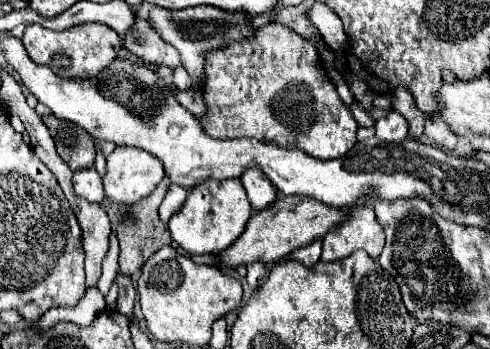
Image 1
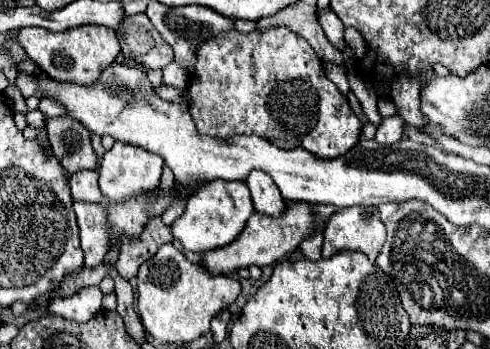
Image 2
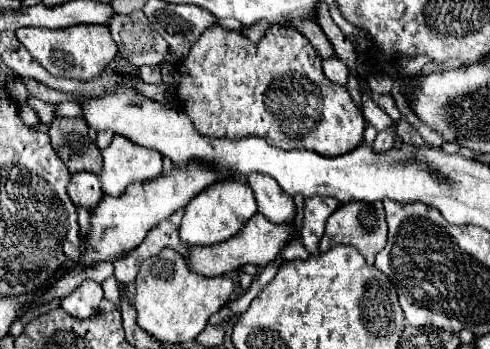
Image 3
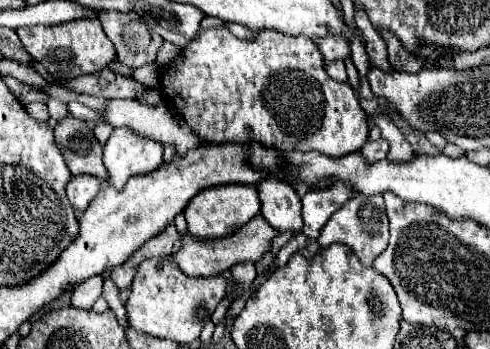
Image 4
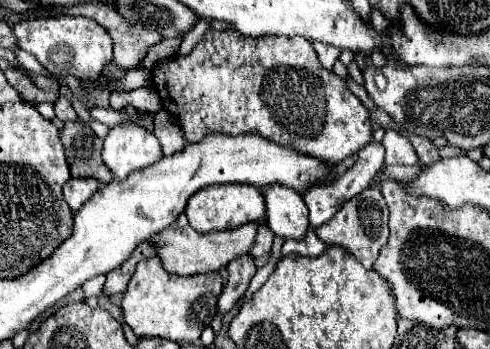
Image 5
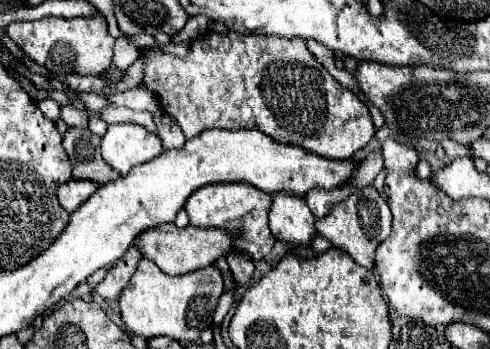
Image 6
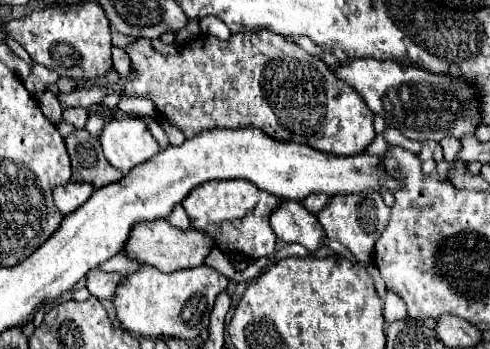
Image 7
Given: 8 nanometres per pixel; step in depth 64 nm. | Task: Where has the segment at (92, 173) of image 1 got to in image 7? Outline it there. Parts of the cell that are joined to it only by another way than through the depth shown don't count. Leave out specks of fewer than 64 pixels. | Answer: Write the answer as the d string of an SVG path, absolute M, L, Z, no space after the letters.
M68 182L66 186L54 188L56 208L60 208L62 214L70 214L76 208L80 208L90 196L92 196L92 184L80 184L80 182Z

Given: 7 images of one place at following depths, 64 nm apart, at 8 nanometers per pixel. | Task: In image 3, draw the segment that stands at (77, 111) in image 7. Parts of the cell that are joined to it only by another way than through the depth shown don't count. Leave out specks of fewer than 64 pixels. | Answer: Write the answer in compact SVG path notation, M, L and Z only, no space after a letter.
M30 98L30 100L28 100L28 106L34 108L34 112L40 114L40 122L44 122L44 124L50 124L50 120L54 118L54 108L52 108L52 104L48 104L48 102Z

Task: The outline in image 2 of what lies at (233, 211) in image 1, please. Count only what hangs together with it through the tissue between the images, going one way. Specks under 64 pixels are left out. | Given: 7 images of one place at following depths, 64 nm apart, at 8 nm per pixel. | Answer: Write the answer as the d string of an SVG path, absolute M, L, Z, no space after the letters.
M212 180L200 186L192 196L188 196L184 214L174 220L172 234L190 252L210 252L228 246L244 230L246 220L252 216L252 200L246 182L224 182Z

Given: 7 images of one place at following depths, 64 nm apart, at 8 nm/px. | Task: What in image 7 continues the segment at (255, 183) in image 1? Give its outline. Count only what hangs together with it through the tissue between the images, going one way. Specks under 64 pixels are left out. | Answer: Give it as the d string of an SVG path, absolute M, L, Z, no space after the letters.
M282 200L270 216L270 226L282 242L302 244L310 252L318 250L326 238L318 218L296 200Z

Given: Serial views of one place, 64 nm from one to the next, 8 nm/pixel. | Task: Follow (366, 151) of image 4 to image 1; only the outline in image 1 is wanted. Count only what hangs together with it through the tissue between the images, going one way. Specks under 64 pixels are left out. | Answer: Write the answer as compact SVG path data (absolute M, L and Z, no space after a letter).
M390 110L376 122L376 136L384 142L400 142L408 136L408 120L396 110Z

